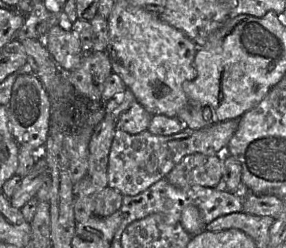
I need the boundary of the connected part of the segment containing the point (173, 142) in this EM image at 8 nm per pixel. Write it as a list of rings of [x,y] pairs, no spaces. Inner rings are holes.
[[[230,119],[212,123],[198,130],[186,128],[182,132],[169,136],[153,135],[147,130],[131,135],[118,127],[114,133],[108,157],[108,187],[117,190],[122,195],[135,196],[166,177],[188,155],[195,153],[214,155],[220,150],[226,152],[238,123],[239,119]]]

